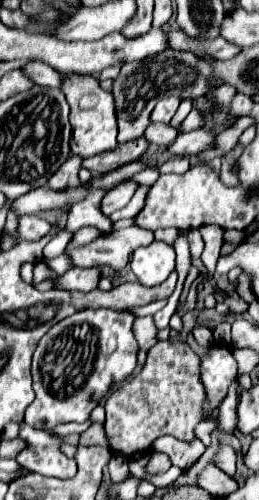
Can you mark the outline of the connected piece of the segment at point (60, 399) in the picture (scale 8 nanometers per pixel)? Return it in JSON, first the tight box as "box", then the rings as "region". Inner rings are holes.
{"box":[24,310,138,430],"region":[[[82,310],[82,312],[76,312],[74,316],[68,316],[64,318],[62,322],[54,324],[44,336],[42,340],[38,342],[38,348],[34,350],[34,356],[32,356],[32,386],[34,386],[34,392],[36,392],[36,398],[34,402],[26,408],[26,416],[24,416],[24,422],[30,424],[32,428],[38,428],[38,430],[50,430],[58,424],[66,424],[66,422],[86,422],[90,418],[90,412],[106,398],[106,394],[114,388],[114,384],[120,384],[124,380],[128,380],[132,374],[134,374],[134,368],[136,368],[136,356],[138,356],[138,342],[134,340],[134,334],[132,334],[132,322],[134,322],[134,316],[128,314],[128,312],[114,312],[114,310]]]}

